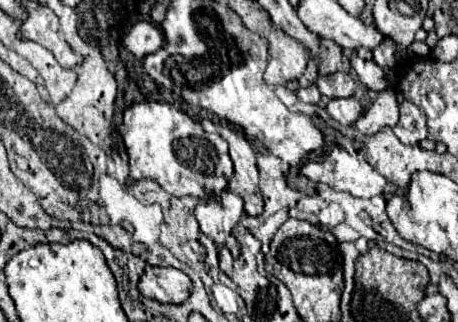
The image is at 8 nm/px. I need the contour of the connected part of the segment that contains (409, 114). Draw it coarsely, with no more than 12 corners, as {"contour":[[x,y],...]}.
{"contour":[[414,102],[400,104],[394,134],[420,144],[428,136],[426,116]]}

